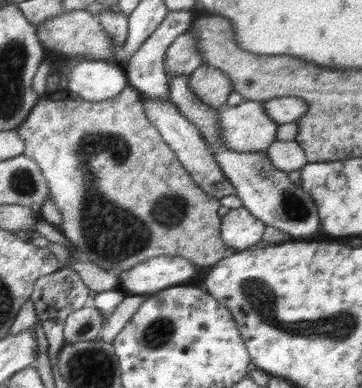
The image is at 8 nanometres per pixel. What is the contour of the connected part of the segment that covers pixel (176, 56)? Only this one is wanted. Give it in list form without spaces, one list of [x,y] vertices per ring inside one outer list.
[[[186,31],[178,36],[167,48],[165,53],[165,74],[191,74],[203,64],[203,56],[197,50],[197,38],[193,32]]]

